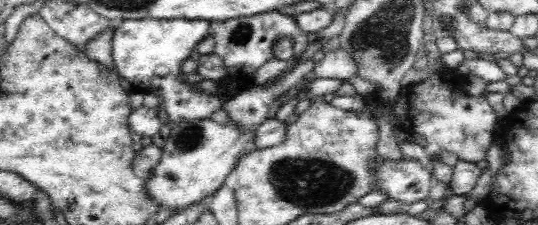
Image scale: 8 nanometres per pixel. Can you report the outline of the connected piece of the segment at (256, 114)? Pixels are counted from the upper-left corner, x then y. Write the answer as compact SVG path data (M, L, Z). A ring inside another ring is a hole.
M312 58L301 61L283 76L280 76L273 84L267 86L249 86L245 91L238 92L229 101L223 103L223 109L241 129L257 129L268 117L270 104L274 99L282 96L296 83L313 71L314 61Z

